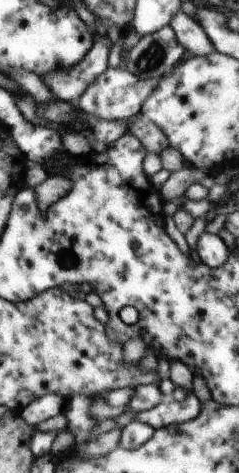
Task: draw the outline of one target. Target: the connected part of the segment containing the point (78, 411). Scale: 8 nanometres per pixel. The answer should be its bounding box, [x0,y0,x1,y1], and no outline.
[62,396,98,447]

